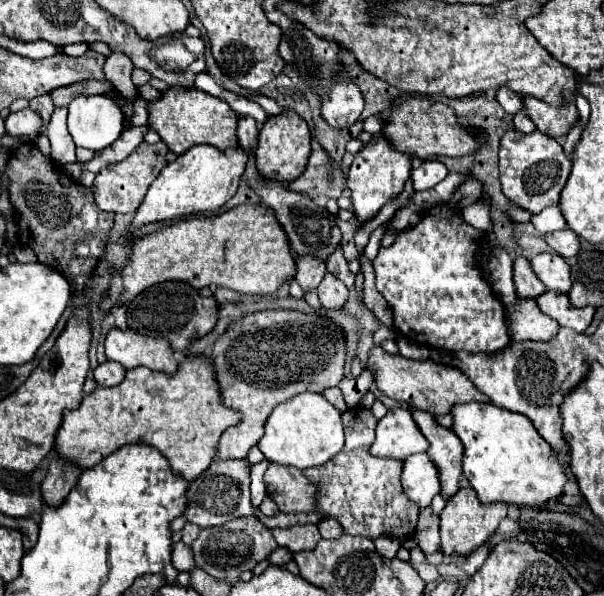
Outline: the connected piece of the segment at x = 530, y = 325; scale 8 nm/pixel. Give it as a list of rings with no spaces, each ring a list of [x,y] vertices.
[[[518,299],[518,305],[508,305],[506,319],[512,341],[524,341],[524,339],[548,341],[556,337],[560,329],[560,325],[554,319],[542,315],[542,311],[532,299]]]

